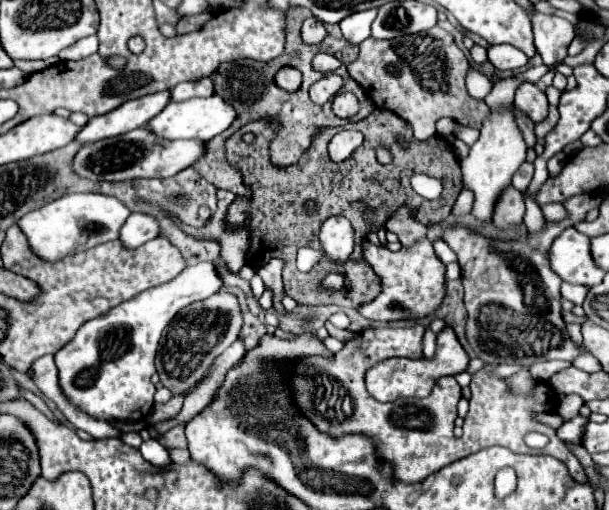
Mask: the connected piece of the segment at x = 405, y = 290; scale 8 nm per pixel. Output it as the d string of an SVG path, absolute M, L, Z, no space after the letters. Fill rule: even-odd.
M422 237L410 247L402 247L392 253L382 245L374 245L368 239L362 241L362 259L374 269L380 277L382 291L380 295L358 307L358 313L370 321L400 321L400 319L420 319L432 315L446 295L446 265L436 257L432 243ZM398 301L398 313L396 313Z

